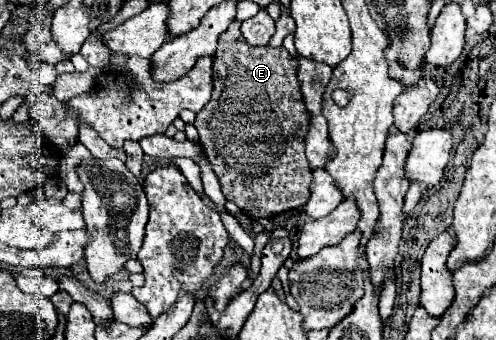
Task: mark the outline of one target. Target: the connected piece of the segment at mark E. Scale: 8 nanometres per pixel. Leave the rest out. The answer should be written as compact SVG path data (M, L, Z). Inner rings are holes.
M234 20L226 32L220 34L218 40L218 50L214 54L214 90L212 90L212 100L204 106L202 112L198 112L196 122L194 122L198 134L200 134L200 146L214 170L214 174L218 176L220 184L222 184L222 194L226 196L226 200L232 200L236 206L248 210L254 218L270 218L294 208L302 208L308 198L310 198L310 184L312 184L312 172L308 168L308 160L304 154L304 136L308 134L308 126L310 126L310 112L304 106L304 98L300 92L300 82L296 78L296 62L294 58L288 54L286 48L272 48L272 46L264 46L264 48L252 48L248 44L244 44L244 38L240 36L240 22Z

